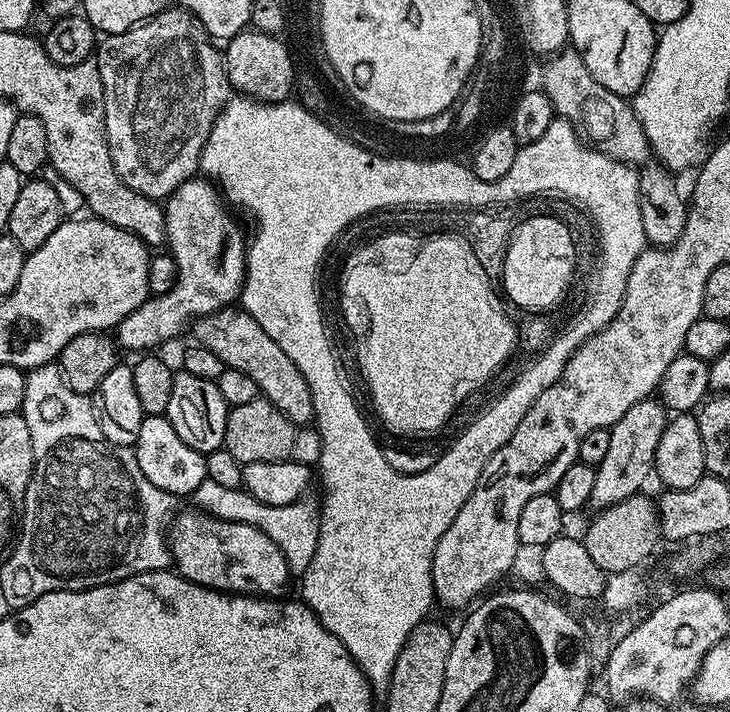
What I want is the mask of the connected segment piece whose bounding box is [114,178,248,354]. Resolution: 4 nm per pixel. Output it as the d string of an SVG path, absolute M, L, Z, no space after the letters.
M193 178L182 182L166 197L163 210L168 235L166 248L176 263L176 281L166 294L149 295L134 314L116 325L115 343L135 354L156 350L163 340L174 339L201 316L235 305L244 285L246 236L240 233L229 205L211 180Z

